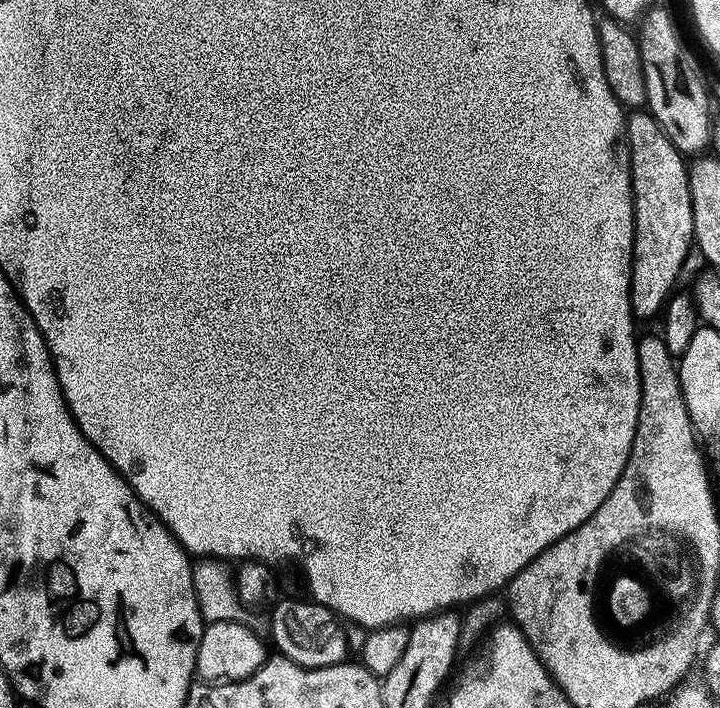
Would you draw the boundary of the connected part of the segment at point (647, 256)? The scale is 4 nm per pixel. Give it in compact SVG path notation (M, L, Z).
M636 110L627 117L626 139L632 167L632 205L634 206L634 246L632 247L632 277L630 278L630 306L632 315L643 322L663 313L668 297L677 287L676 279L688 260L688 251L694 248L694 210L690 198L688 164L685 153L670 142L662 126L647 110Z

